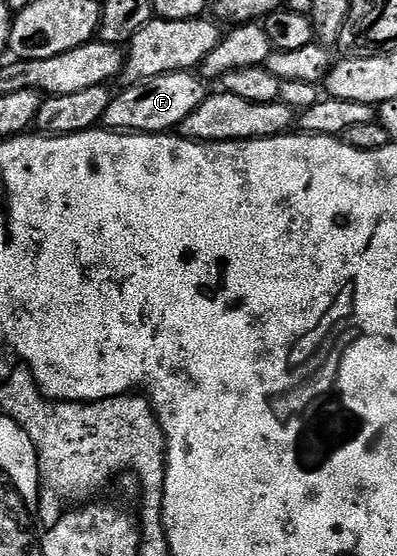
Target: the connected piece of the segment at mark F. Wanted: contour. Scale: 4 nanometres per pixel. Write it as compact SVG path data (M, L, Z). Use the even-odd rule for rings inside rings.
M193 70L169 71L148 77L139 83L123 86L123 91L113 96L102 118L101 126L112 131L156 135L170 133L181 126L184 117L206 100L207 84Z

